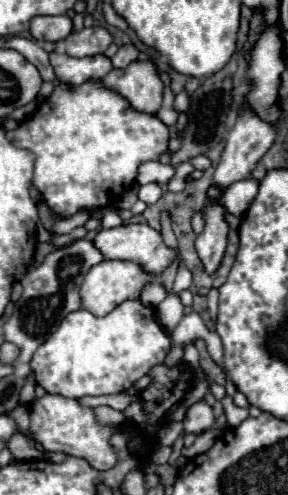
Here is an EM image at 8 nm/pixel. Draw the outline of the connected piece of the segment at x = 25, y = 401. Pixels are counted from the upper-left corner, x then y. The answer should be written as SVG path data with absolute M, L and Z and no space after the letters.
M33 376L27 378L27 384L25 384L25 388L21 390L19 396L21 396L23 406L31 406L31 402L35 400L35 380L33 380Z

